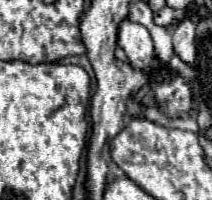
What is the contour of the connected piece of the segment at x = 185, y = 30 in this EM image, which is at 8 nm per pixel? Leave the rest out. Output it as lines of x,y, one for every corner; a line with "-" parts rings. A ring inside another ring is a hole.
182,20
174,34
172,34
172,40
174,40
174,52
194,70
196,74
196,44
194,44
194,38
196,38
196,26
192,24
192,20

